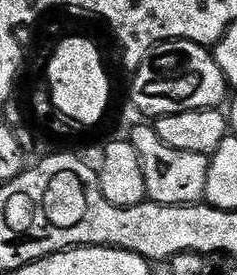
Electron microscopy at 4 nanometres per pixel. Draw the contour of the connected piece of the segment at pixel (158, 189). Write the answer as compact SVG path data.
M147 121L132 129L129 142L133 149L137 149L137 157L141 157L141 173L145 173L145 189L150 202L170 207L186 207L198 204L206 196L211 164L208 156L185 153L185 149L169 149L169 145L165 145L165 141L157 137L154 126Z

